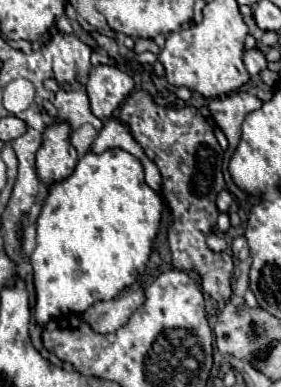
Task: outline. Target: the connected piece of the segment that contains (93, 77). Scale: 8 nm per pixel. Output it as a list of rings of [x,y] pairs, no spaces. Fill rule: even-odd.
[[[105,64],[91,68],[87,94],[91,102],[91,112],[97,118],[109,118],[131,90],[133,90],[133,78],[121,68]]]

